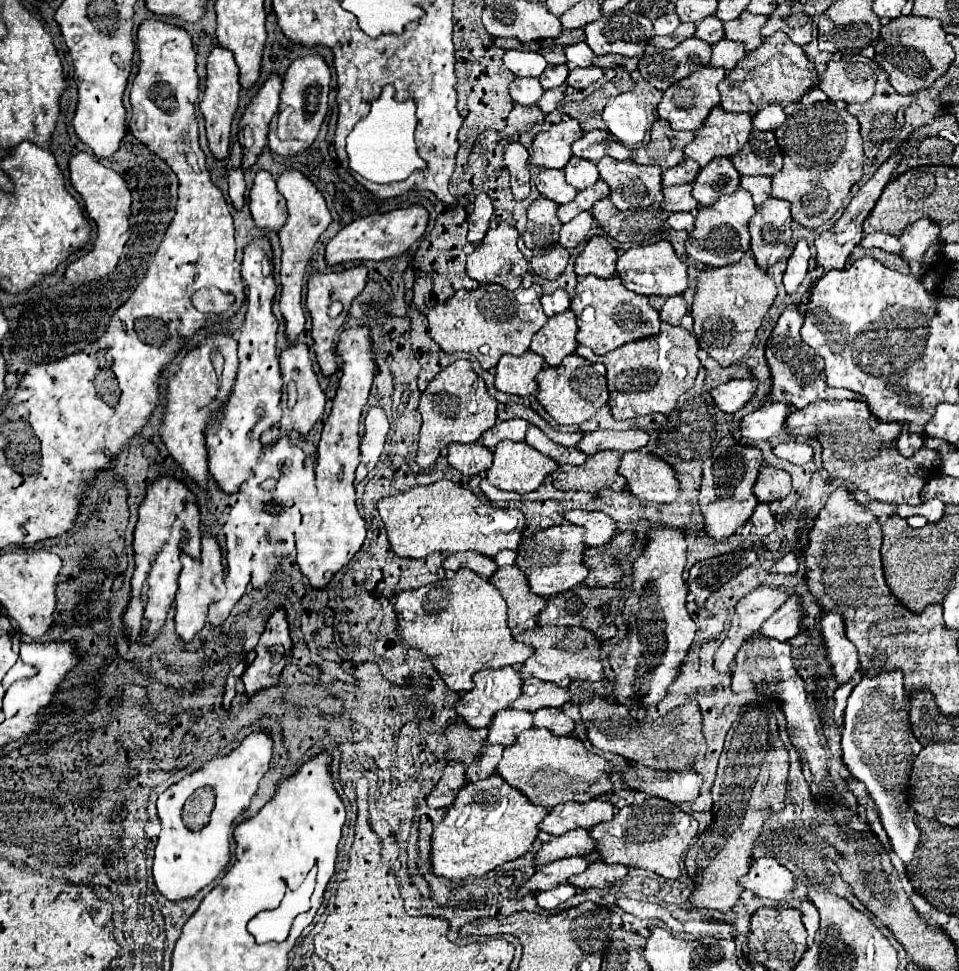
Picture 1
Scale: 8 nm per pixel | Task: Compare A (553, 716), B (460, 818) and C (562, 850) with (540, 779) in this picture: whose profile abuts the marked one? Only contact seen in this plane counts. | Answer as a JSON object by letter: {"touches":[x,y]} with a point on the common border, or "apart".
{"A":{"touches":[552,731]},"B":{"touches":[521,791]},"C":"apart"}

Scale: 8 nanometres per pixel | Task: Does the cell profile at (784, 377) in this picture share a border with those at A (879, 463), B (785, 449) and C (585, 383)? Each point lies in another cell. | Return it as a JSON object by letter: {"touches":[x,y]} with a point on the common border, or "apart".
{"A":{"touches":[829,400]},"B":"apart","C":"apart"}

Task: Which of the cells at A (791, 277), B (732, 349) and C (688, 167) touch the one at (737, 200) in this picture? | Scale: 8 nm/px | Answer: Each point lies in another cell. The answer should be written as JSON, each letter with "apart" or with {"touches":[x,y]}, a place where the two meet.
{"A":"apart","B":{"touches":[729,264]},"C":"apart"}

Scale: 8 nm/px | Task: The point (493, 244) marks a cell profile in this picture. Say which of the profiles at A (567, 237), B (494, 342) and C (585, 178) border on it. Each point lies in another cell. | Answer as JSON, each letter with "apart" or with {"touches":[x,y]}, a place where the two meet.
{"A":"apart","B":{"touches":[501,285]},"C":"apart"}

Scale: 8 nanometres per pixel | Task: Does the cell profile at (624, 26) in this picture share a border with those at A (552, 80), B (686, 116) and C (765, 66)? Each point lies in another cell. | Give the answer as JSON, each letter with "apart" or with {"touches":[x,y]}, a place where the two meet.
{"A":"apart","B":"apart","C":"apart"}

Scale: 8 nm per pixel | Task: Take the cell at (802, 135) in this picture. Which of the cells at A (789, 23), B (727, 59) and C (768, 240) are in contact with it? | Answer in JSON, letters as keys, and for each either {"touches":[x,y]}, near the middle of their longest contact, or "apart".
{"A":"apart","B":"apart","C":{"touches":[787,201]}}

